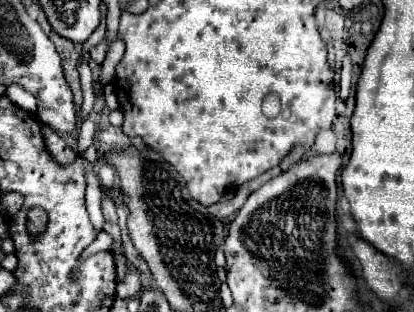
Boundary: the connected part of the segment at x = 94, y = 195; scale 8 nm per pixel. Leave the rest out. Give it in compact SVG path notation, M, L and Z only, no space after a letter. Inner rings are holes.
M86 170L88 176L88 188L86 188L86 204L90 212L90 222L94 224L96 232L102 232L104 216L102 216L102 186L94 170Z

